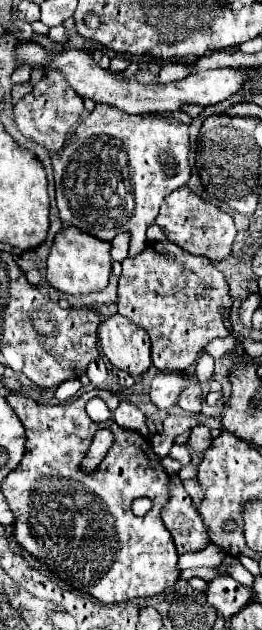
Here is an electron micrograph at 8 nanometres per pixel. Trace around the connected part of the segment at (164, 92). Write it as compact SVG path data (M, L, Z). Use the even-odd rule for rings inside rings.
M20 42L20 46L16 48L16 62L18 64L26 62L32 68L36 68L36 66L46 66L48 70L60 68L64 72L68 84L82 98L90 98L98 104L118 106L120 110L124 110L128 114L174 112L186 102L194 102L194 104L200 104L200 106L218 104L218 102L224 102L226 98L230 98L232 94L236 94L238 90L242 90L242 86L246 82L246 66L204 70L204 72L198 72L198 74L194 74L186 80L172 82L172 84L160 84L158 82L158 72L152 72L152 70L136 70L136 74L132 78L124 78L122 72L116 74L112 70L104 70L98 64L94 64L92 56L86 50L66 48L66 50L60 50L60 52L50 52L50 50L42 48L38 44L32 44L32 42Z

